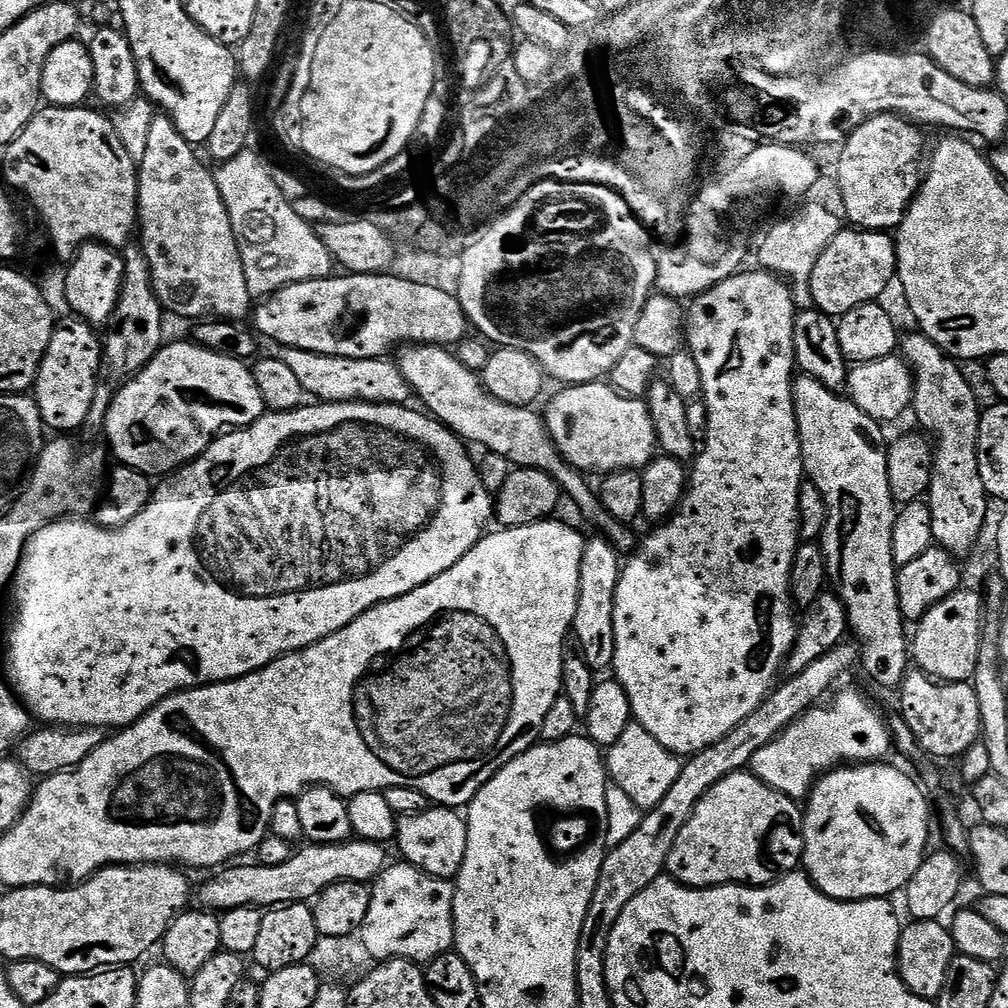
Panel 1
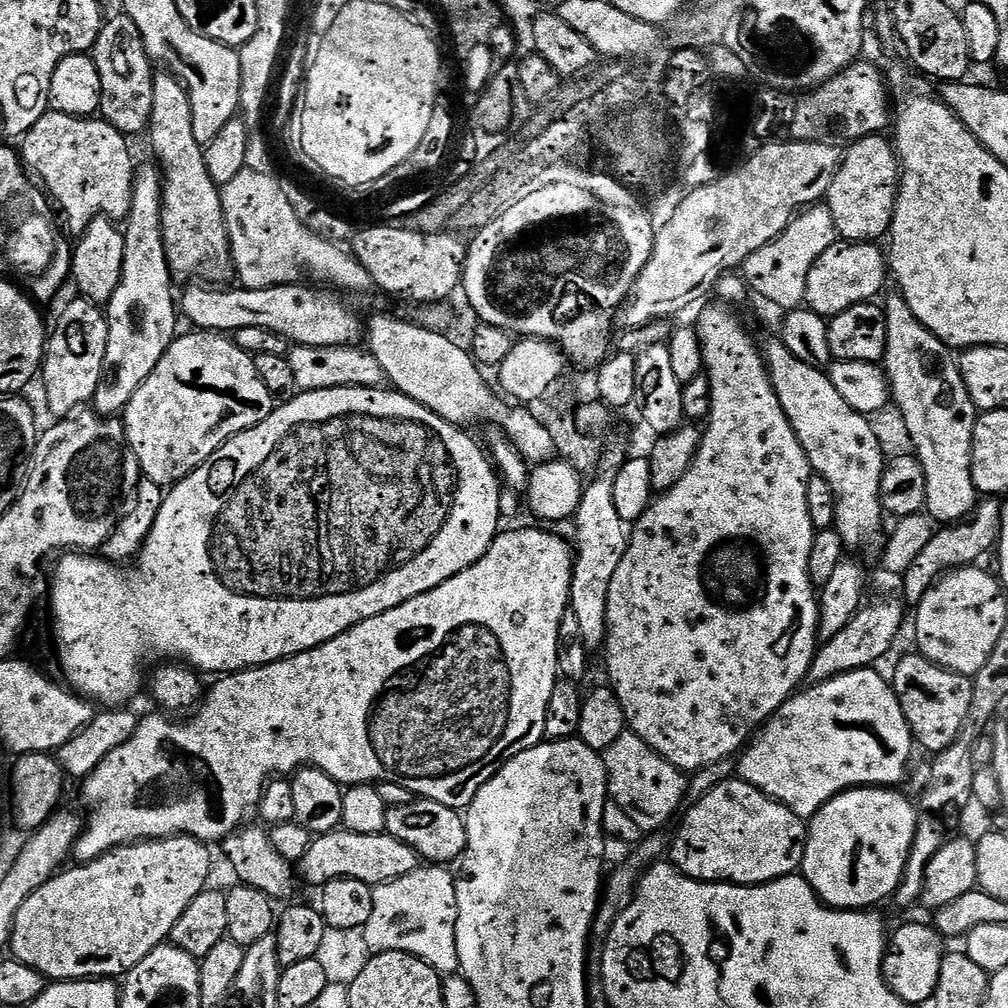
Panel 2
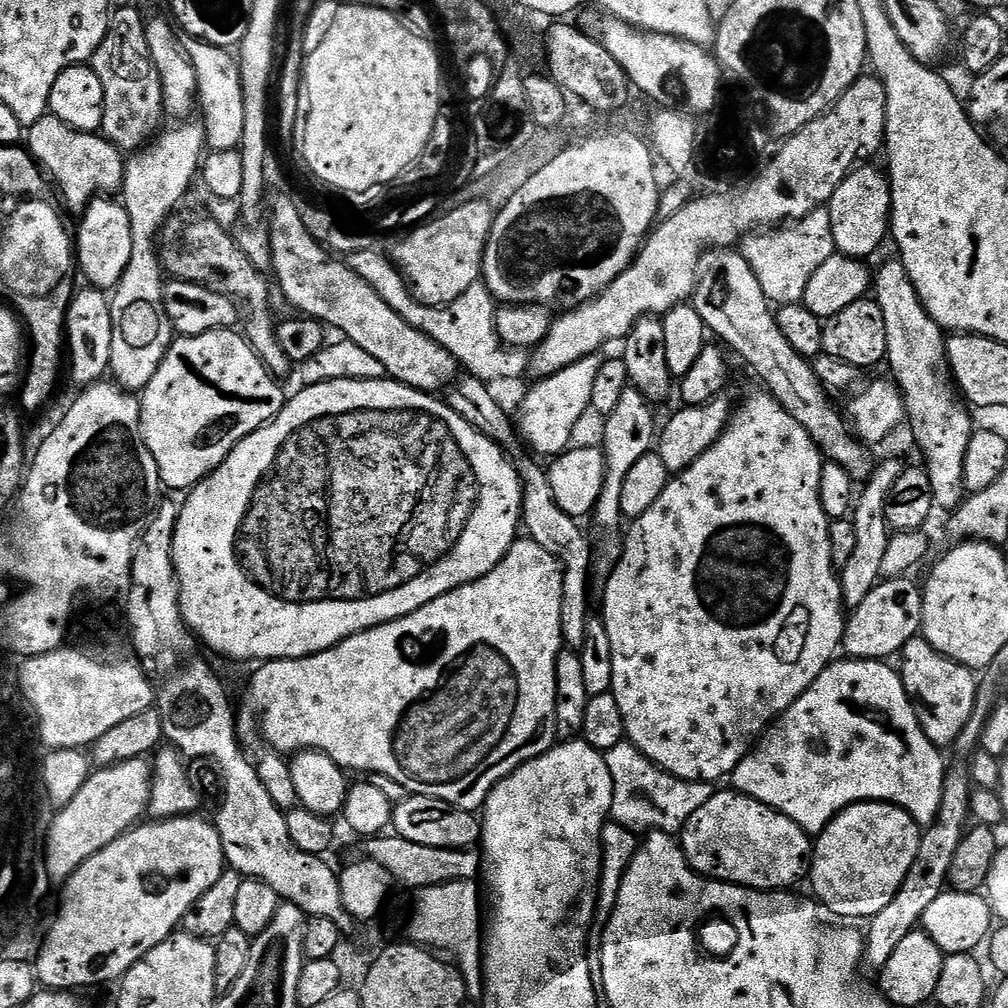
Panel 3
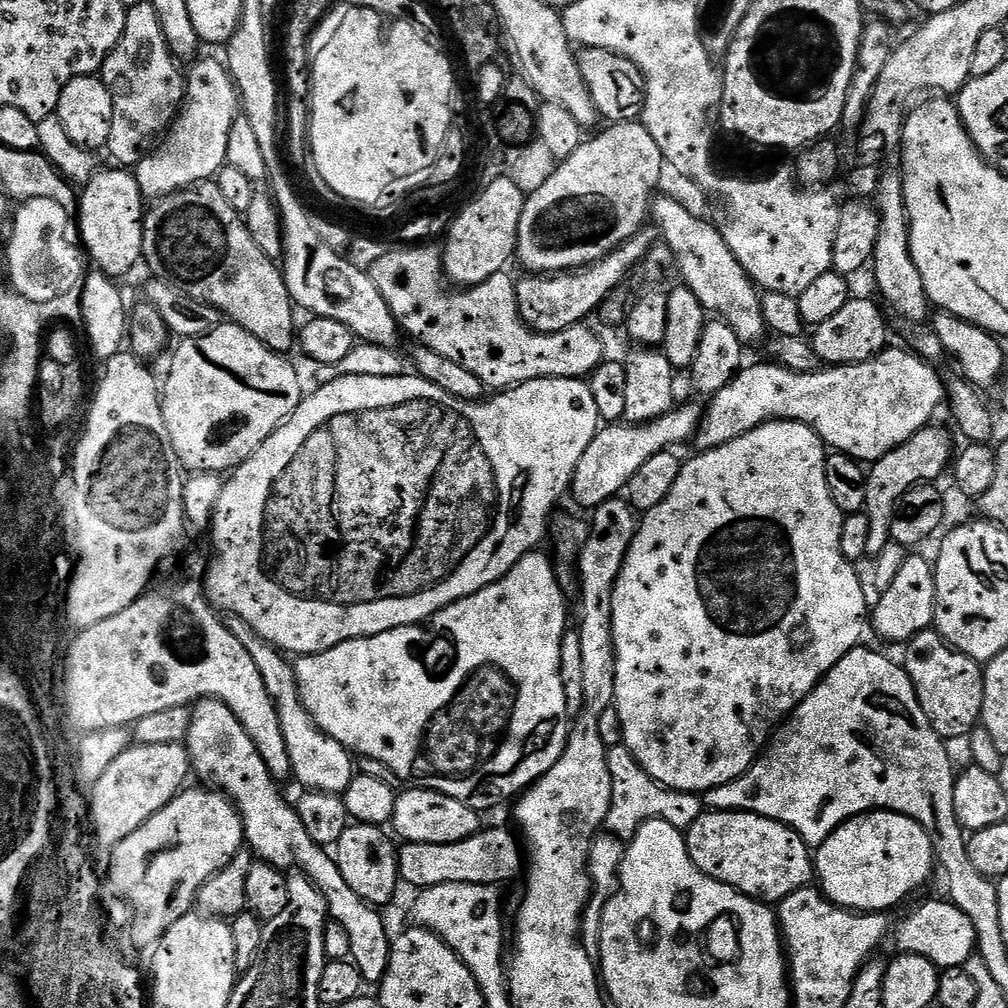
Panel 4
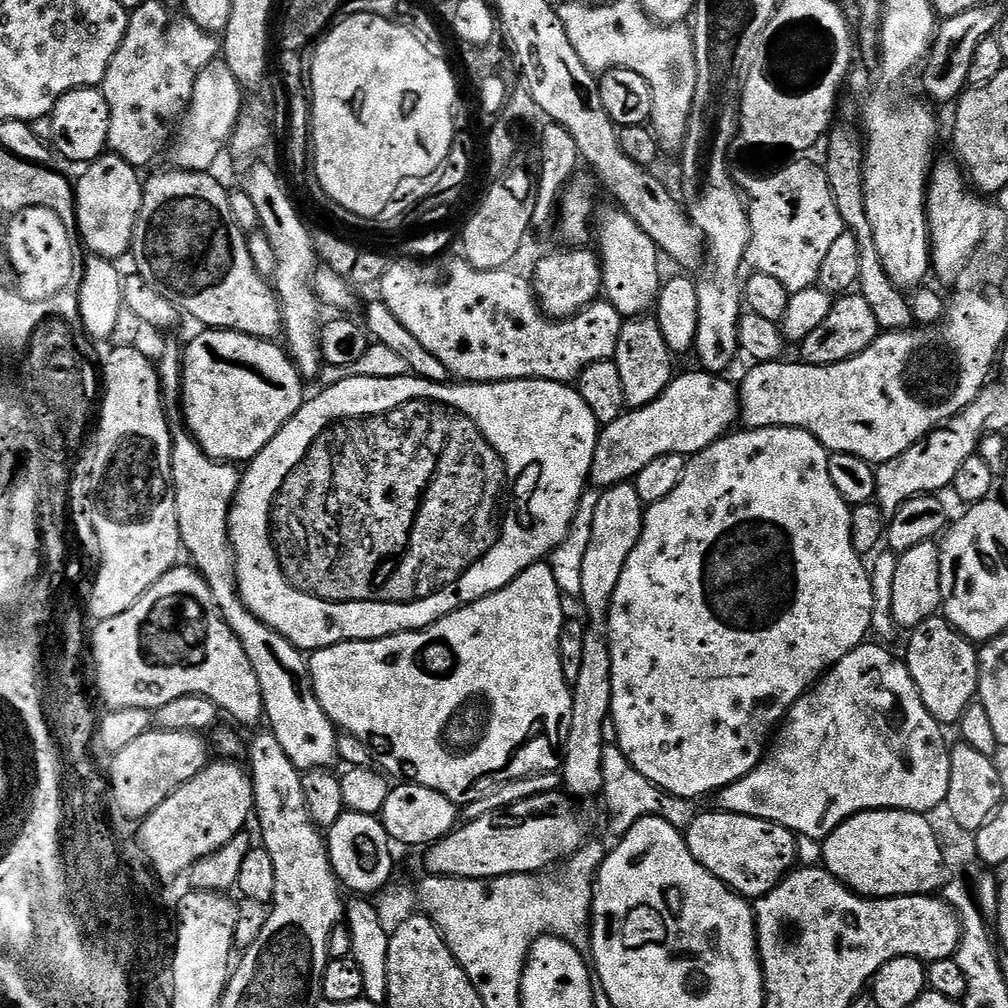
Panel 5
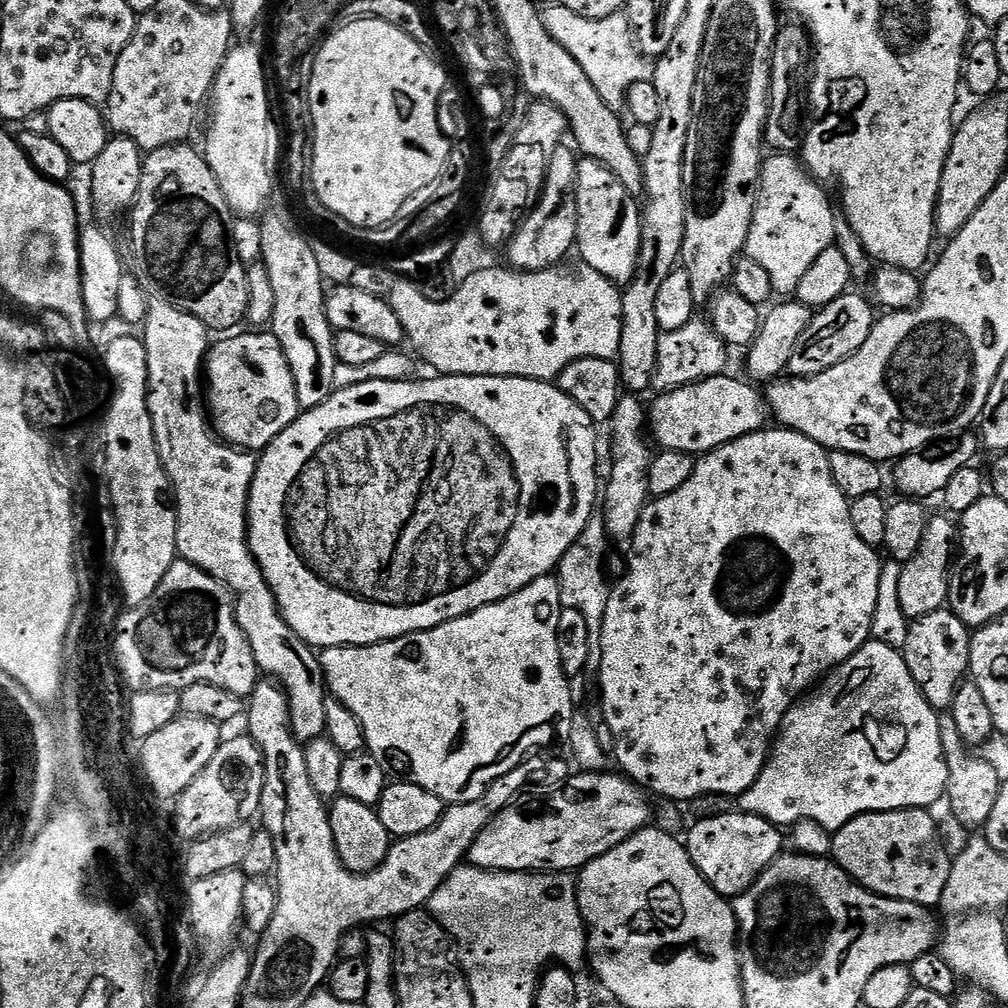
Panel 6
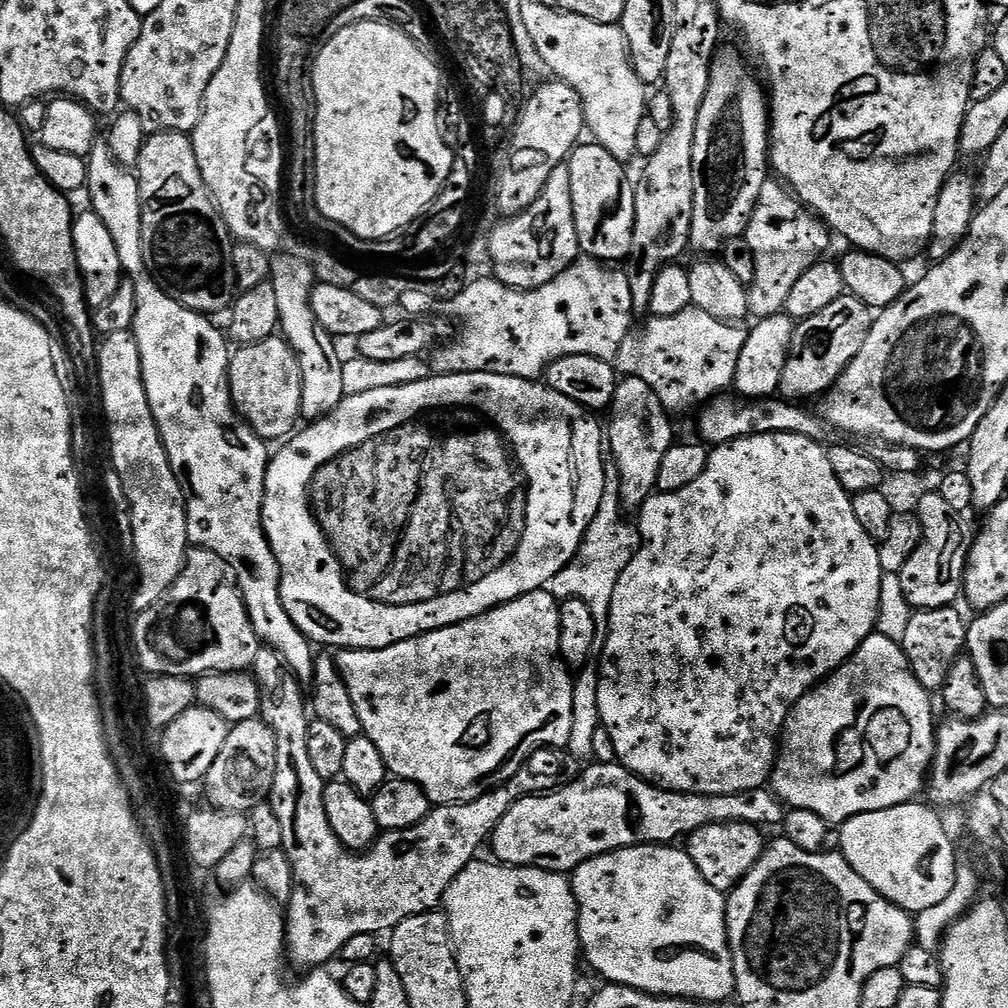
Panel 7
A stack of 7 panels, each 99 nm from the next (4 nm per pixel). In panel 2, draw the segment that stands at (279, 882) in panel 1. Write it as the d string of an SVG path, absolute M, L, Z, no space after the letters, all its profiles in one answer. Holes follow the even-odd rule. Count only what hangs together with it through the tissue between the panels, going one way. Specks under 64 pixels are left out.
M347 830L325 832L313 839L310 850L306 850L303 860L299 861L298 872L312 884L323 886L338 878L354 878L370 885L385 884L394 878L402 878L421 867L422 857L406 842L387 835L354 834Z

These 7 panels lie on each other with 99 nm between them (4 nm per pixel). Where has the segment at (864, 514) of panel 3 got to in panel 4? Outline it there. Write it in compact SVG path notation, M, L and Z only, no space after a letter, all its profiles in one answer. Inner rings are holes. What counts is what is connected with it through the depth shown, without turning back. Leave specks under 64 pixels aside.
M930 424L869 467L865 477L866 498L864 499L864 513L870 525L867 539L869 555L875 556L881 553L890 543L897 501L917 484L937 481L937 477L943 471L944 473L947 471L951 460L952 449L950 450L947 432Z

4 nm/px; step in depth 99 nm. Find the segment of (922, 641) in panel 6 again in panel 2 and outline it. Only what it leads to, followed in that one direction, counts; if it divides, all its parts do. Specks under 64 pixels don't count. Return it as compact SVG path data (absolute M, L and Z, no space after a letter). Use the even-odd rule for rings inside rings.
M913 654L904 656L890 675L890 683L906 714L906 722L912 731L912 739L930 754L945 751L958 739L970 712L973 681L957 672L947 672L942 666L926 657Z

